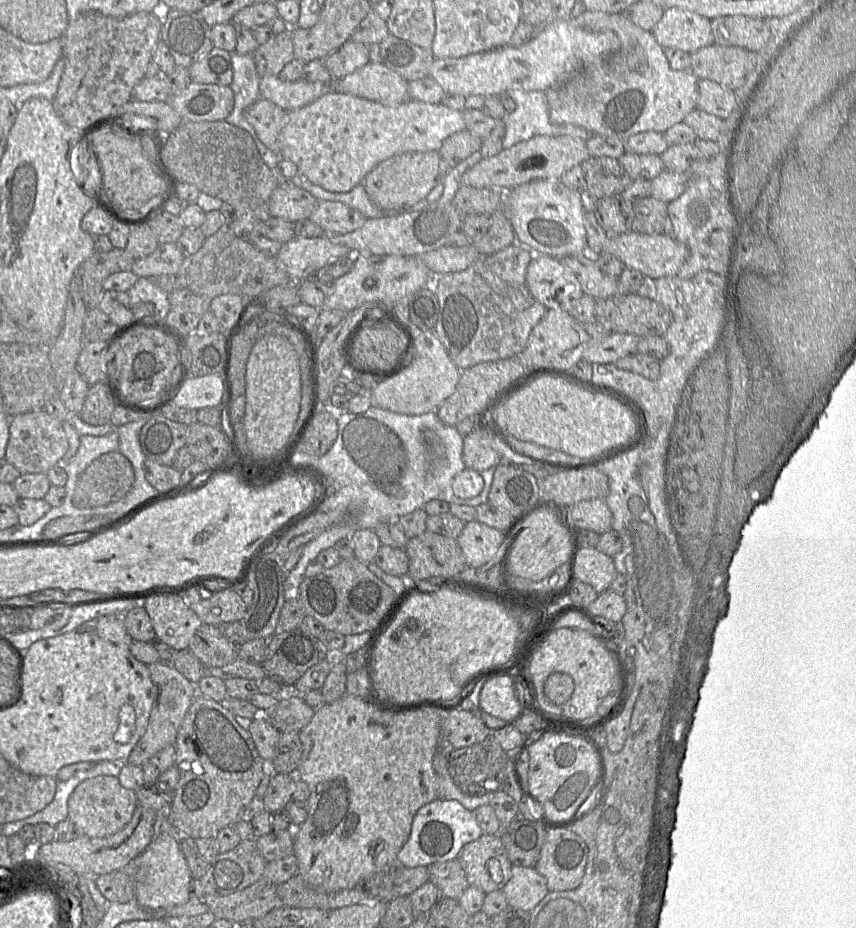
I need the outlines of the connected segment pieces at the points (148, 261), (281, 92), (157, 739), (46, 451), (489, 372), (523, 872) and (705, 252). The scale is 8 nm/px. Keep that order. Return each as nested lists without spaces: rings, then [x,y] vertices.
[[[164,243],[149,256],[136,259],[132,271],[138,277],[176,276],[184,259],[176,243]]]
[[[261,76],[259,92],[267,99],[288,111],[299,109],[332,90],[331,84],[310,82],[299,79],[294,82],[282,81],[278,76]]]
[[[159,661],[148,665],[148,669],[152,681],[158,687],[158,696],[150,713],[145,733],[125,761],[137,766],[142,766],[159,751],[176,743],[182,721],[194,698],[198,695],[196,685],[192,684],[171,663]]]
[[[46,411],[23,413],[10,419],[9,439],[4,458],[21,474],[46,474],[57,465],[68,449],[69,443],[62,421],[55,419]]]
[[[521,353],[508,359],[482,362],[467,370],[462,370],[461,378],[455,391],[436,410],[439,419],[446,425],[456,426],[465,418],[473,417],[483,409],[497,391],[524,370],[526,368],[522,363]]]
[[[514,866],[511,868],[511,877],[501,890],[509,906],[530,912],[548,893],[545,878],[534,867]]]
[[[721,136],[716,143],[718,153],[711,159],[706,159],[696,146],[698,141],[705,141],[696,138],[694,142],[670,145],[660,157],[666,170],[688,173],[688,183],[685,191],[675,200],[668,203],[668,215],[673,226],[674,238],[685,244],[689,250],[689,257],[677,273],[681,279],[690,279],[700,271],[708,270],[727,278],[733,255],[736,231],[738,227],[738,216],[731,205],[729,184],[727,177],[728,157],[721,151]]]

